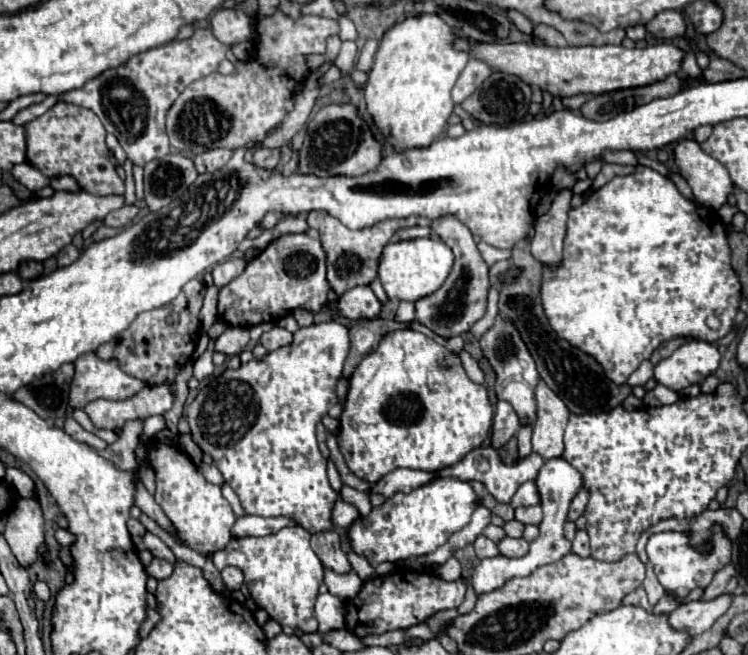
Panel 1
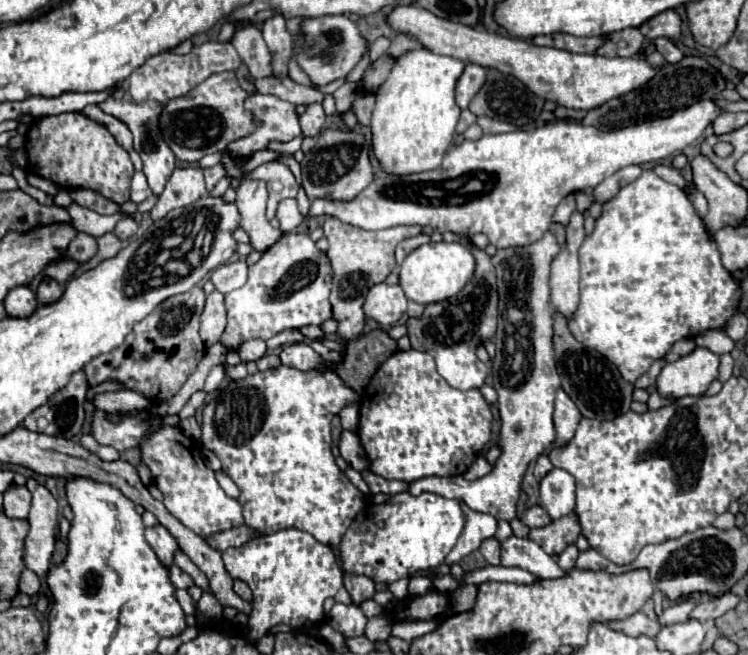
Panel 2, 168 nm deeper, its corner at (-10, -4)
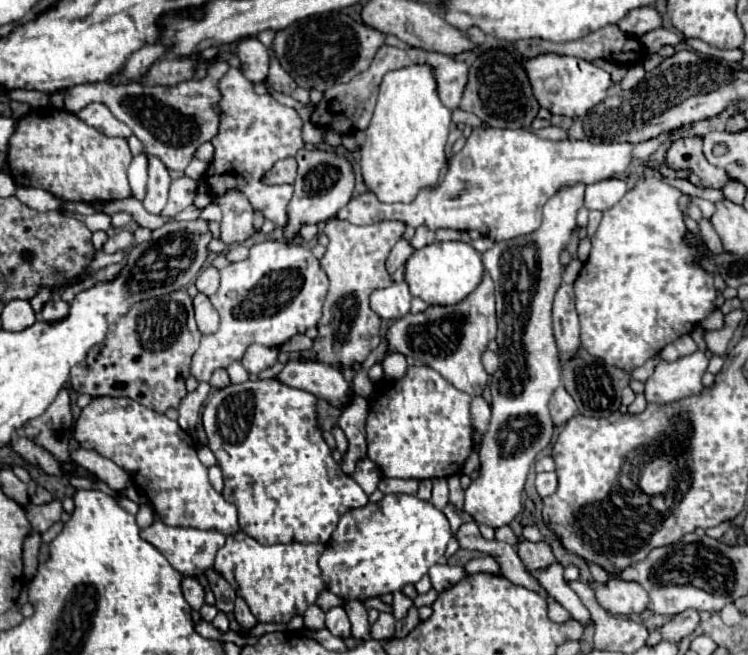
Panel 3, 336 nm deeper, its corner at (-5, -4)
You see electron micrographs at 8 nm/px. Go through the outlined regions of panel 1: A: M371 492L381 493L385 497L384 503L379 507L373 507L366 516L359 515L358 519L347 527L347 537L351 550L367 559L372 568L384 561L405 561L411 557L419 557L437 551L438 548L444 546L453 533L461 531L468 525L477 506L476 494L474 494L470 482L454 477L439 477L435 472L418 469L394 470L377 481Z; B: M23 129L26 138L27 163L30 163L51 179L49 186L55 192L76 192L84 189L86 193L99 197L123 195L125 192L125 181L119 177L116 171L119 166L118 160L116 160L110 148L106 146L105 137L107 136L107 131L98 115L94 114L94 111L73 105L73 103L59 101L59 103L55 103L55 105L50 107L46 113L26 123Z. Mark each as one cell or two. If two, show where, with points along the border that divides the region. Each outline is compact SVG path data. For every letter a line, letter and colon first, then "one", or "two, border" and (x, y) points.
A: two, border (437, 477), (408, 492), (398, 491), (385, 498)
B: two, border (51, 179), (55, 176), (69, 175), (77, 182), (80, 188)

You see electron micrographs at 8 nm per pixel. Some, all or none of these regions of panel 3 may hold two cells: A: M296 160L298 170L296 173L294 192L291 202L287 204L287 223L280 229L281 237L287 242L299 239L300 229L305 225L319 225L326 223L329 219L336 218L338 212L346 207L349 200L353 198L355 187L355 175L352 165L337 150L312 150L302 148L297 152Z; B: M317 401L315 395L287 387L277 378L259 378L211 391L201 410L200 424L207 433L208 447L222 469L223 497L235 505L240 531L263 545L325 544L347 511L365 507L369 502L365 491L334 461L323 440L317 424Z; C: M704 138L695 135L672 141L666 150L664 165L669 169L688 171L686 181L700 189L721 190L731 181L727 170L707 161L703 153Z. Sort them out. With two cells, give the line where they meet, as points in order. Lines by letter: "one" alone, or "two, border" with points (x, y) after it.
A: one
B: one
C: one

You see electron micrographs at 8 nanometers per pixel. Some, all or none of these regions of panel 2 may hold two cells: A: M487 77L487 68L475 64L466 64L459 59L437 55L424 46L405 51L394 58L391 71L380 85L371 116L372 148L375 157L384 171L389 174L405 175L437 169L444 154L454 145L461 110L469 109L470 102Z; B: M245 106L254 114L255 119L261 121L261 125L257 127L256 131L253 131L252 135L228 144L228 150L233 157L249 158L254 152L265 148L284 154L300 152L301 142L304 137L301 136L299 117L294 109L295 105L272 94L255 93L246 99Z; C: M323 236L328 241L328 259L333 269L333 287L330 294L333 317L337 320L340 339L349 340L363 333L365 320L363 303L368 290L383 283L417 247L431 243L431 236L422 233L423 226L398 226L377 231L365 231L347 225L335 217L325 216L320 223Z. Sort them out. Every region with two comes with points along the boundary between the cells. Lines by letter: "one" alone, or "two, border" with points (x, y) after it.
A: two, border (466, 64), (455, 84), (454, 97), (460, 110)
B: two, border (300, 136), (298, 135), (286, 141), (272, 140), (267, 147)
C: two, border (420, 232), (414, 236), (404, 238), (395, 247), (394, 259), (398, 266)

